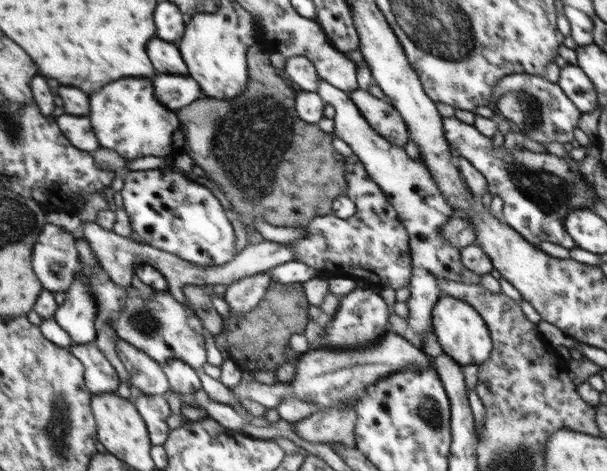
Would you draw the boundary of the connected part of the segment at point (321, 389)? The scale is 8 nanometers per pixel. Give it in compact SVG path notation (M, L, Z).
M390 331L372 347L355 349L318 349L311 348L308 353L295 360L295 376L290 383L266 385L256 380L240 381L234 388L229 388L232 396L238 401L252 400L268 409L276 409L286 398L293 397L302 401L311 401L320 408L355 407L360 396L364 395L367 386L376 384L380 378L386 378L402 370L434 370L433 362L422 349L415 348L403 336Z

